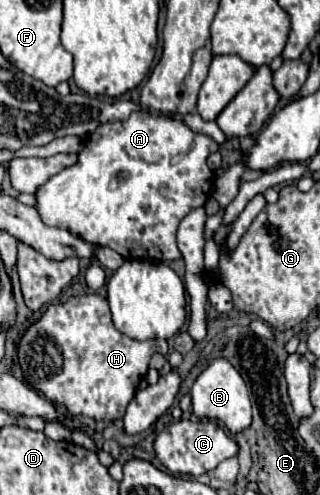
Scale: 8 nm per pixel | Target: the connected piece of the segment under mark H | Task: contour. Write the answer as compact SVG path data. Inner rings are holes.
M86 293L70 297L66 303L50 305L42 317L22 333L18 341L16 361L22 367L24 381L42 393L48 401L54 401L54 405L66 407L68 415L84 415L100 423L110 423L118 417L124 417L128 403L134 399L136 387L148 371L150 357L158 351L168 351L168 343L164 339L136 341L126 337L112 323L106 297L100 297L98 293Z

